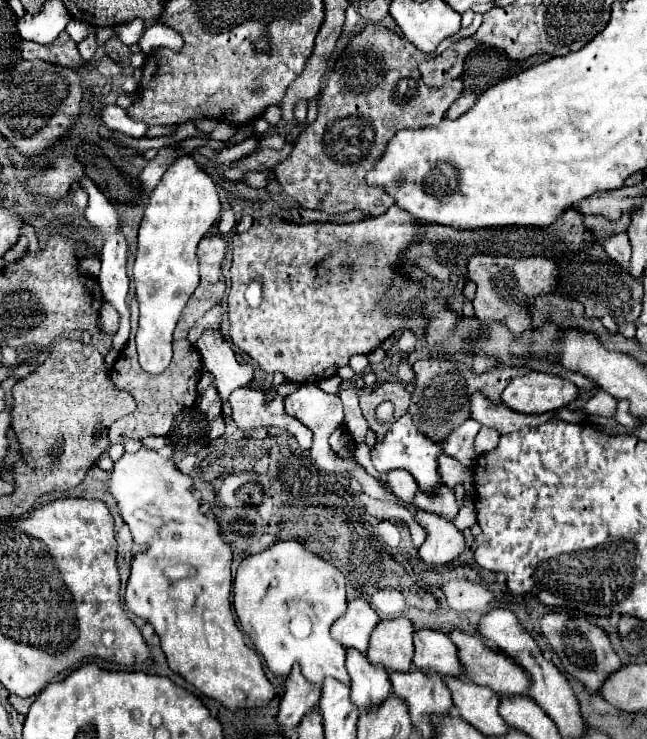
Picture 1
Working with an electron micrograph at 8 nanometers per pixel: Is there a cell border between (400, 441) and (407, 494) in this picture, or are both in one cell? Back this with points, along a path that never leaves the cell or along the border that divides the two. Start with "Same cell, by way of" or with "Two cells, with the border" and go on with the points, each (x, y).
Two cells, with the border (383, 475), (395, 469), (404, 469), (414, 476), (419, 489)

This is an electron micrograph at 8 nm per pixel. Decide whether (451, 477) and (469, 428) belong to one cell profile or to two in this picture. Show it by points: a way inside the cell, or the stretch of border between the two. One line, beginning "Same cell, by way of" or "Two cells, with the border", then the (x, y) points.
Two cells, with the border (443, 453), (448, 454), (448, 456), (452, 456), (452, 458), (455, 458), (456, 460), (458, 460), (458, 462), (461, 462), (465, 467), (471, 467)

